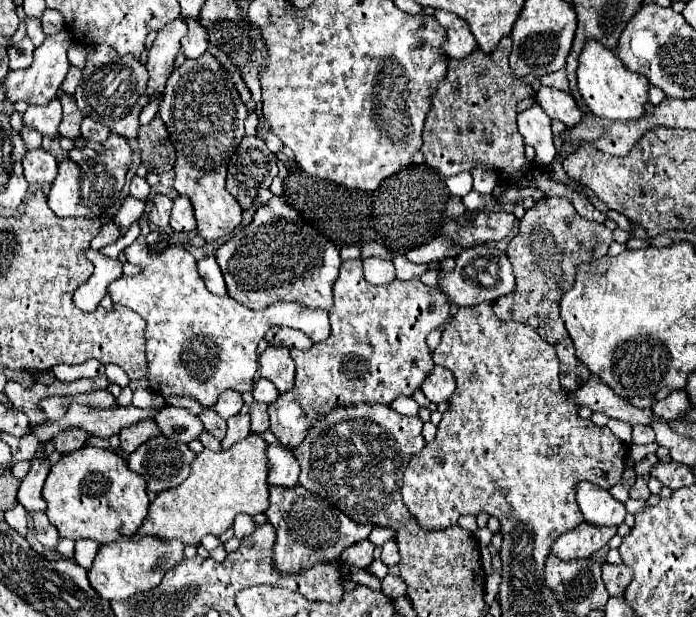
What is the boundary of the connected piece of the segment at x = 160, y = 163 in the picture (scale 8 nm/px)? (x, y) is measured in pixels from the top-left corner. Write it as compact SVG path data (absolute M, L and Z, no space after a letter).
M159 115L151 119L151 123L139 129L139 149L141 161L151 173L171 171L175 165L175 147L169 141L167 127Z

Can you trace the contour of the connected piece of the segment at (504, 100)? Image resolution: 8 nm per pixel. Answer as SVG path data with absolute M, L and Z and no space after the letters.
M503 37L493 53L473 49L463 59L453 57L447 59L447 75L431 95L431 109L427 113L423 127L423 145L419 151L423 153L425 163L429 163L441 175L455 175L459 171L469 171L475 165L499 169L501 173L505 171L503 177L499 177L505 185L517 185L517 183L521 183L523 187L535 185L547 197L555 195L569 197L581 217L605 223L607 217L599 209L595 209L585 195L551 181L545 169L541 171L533 163L527 163L523 153L523 141L521 135L517 133L515 117L517 117L517 103L535 97L535 89L527 85L521 77L513 75L513 69L509 67L509 53L511 53L511 37Z

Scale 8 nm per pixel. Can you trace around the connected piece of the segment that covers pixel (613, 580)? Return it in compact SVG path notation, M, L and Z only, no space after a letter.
M603 563L603 583L611 595L623 595L631 577L633 577L633 571L627 565Z

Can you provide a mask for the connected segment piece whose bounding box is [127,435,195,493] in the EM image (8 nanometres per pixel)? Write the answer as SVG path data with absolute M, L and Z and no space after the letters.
M159 435L141 445L127 463L137 473L145 475L149 481L147 489L159 493L167 489L167 481L185 481L193 459L195 453L187 445L177 445L177 441Z

